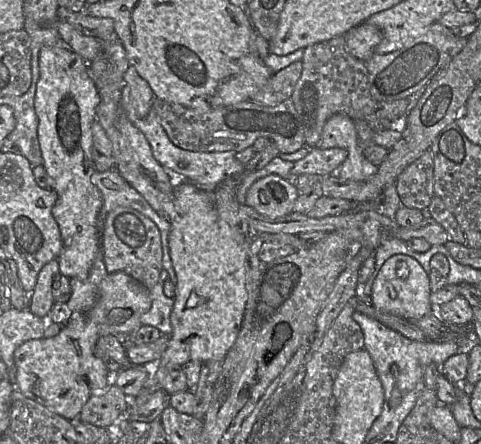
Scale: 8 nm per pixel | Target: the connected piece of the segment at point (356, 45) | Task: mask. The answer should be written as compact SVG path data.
M363 22L351 28L344 39L349 52L357 59L366 62L375 53L375 48L382 40L381 30L371 24Z

